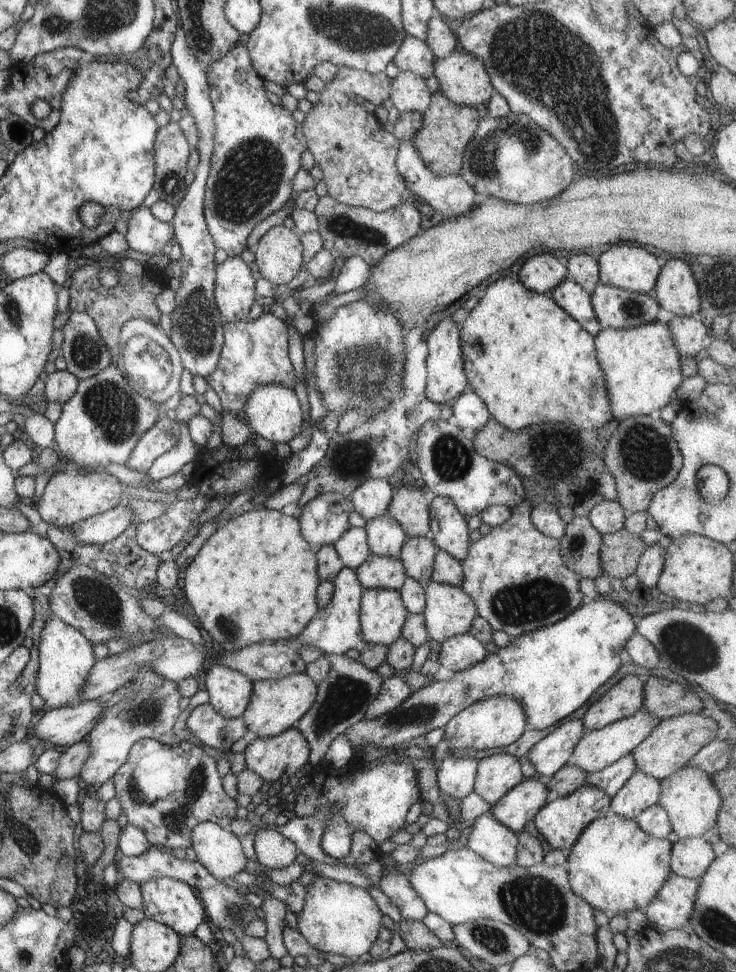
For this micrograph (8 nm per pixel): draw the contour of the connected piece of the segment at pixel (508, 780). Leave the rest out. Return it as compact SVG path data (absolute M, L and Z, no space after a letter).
M508 753L480 759L477 763L473 792L490 806L495 805L507 792L524 780L518 759Z

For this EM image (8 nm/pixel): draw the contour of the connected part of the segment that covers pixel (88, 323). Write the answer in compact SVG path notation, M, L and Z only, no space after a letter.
M72 311L71 316L63 327L64 341L61 346L62 356L66 360L67 371L79 381L83 381L98 374L101 370L115 364L115 358L102 340L96 323L84 311Z

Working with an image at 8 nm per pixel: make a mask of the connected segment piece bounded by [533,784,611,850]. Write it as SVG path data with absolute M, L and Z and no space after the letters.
M584 784L572 794L546 803L536 813L533 821L553 849L571 850L584 828L593 820L606 816L606 813L610 811L611 796L603 788Z

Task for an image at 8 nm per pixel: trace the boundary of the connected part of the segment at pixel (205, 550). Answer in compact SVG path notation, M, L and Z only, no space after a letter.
M250 506L245 508L242 513L239 512L227 521L221 522L218 530L204 543L198 554L190 562L189 567L186 568L184 574L184 594L188 599L188 604L194 610L194 616L196 616L199 624L198 627L203 630L206 638L219 642L224 647L234 649L241 649L262 641L284 641L290 643L299 634L302 634L302 631L320 610L317 603L317 588L322 580L317 573L317 549L302 536L301 526L297 518L284 515L281 511L268 509L264 506Z

